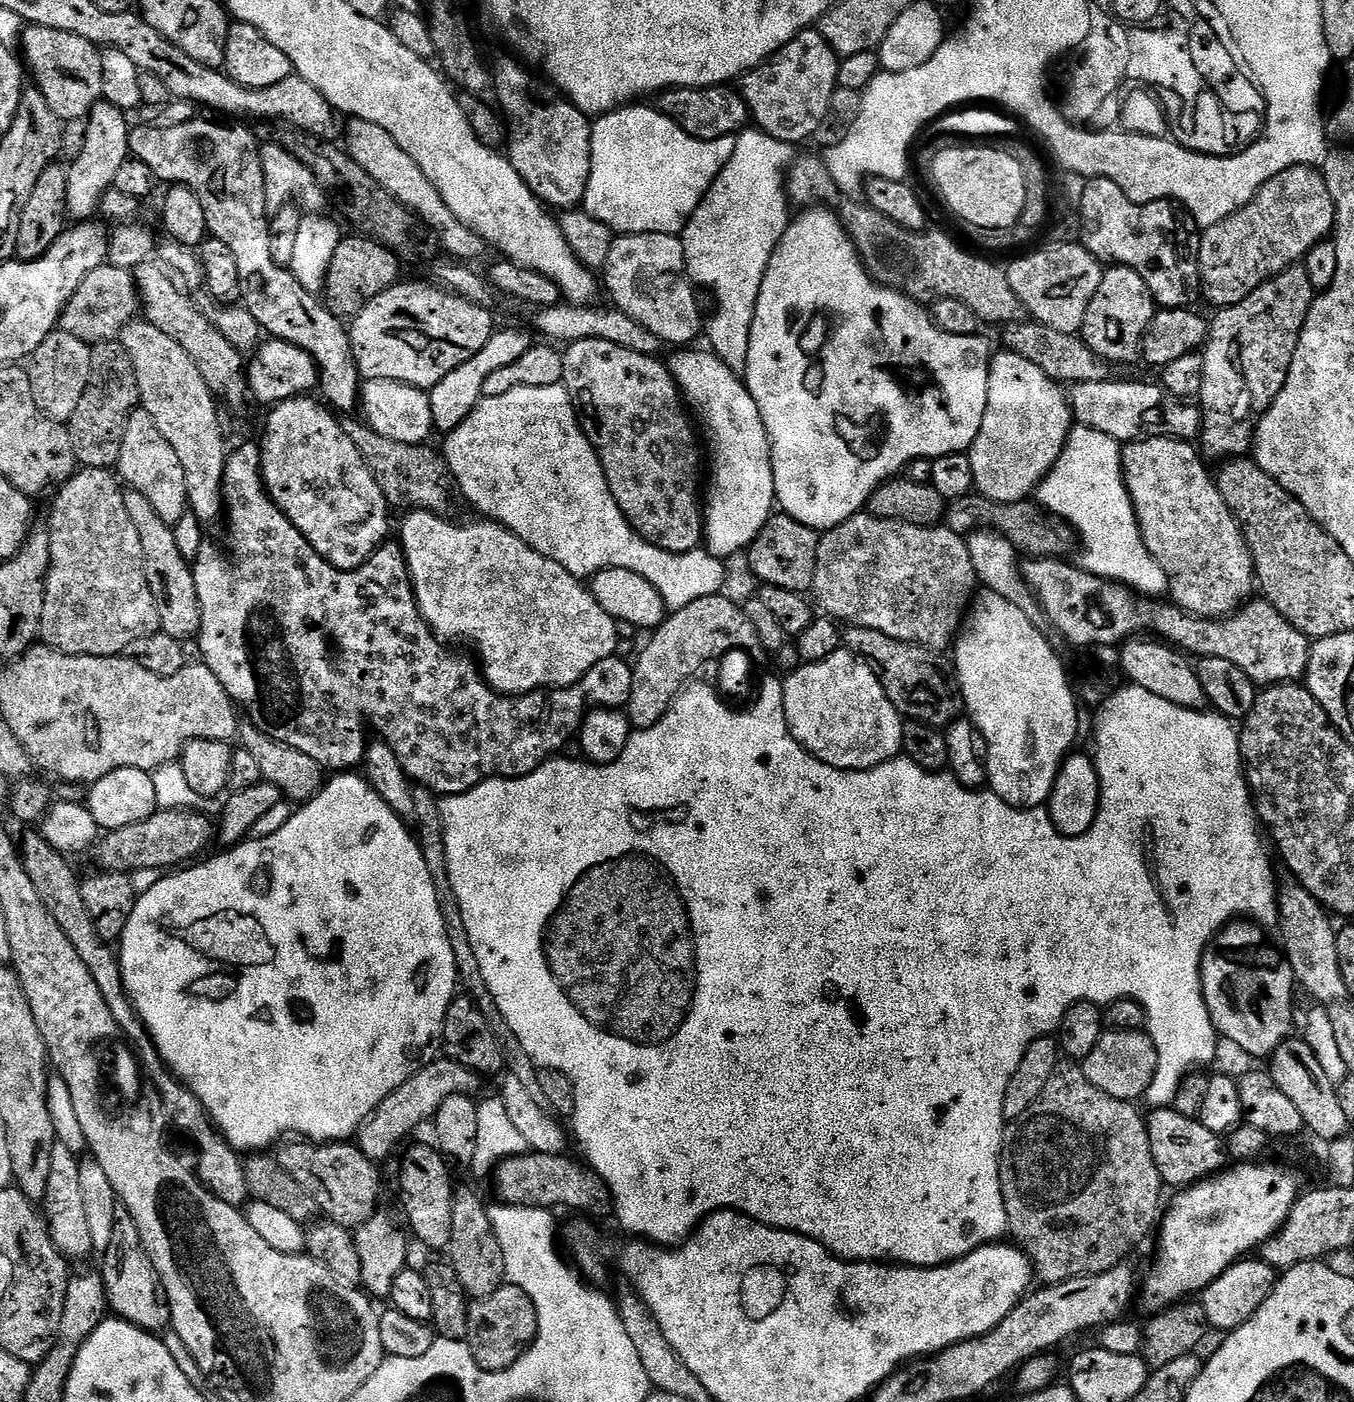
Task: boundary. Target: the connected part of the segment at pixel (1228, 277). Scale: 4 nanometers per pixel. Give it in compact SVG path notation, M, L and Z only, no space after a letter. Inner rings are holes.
M1301 166L1299 168L1287 168L1285 172L1279 172L1273 180L1267 180L1261 188L1256 192L1251 202L1244 208L1238 209L1234 214L1230 214L1224 220L1203 229L1204 237L1200 240L1200 252L1198 248L1198 264L1200 260L1200 288L1204 291L1204 296L1210 303L1216 304L1217 309L1227 308L1229 304L1237 304L1239 300L1243 300L1249 292L1258 284L1263 284L1265 280L1276 275L1277 272L1284 271L1285 268L1295 265L1297 262L1303 261L1310 249L1315 244L1321 243L1325 238L1333 235L1336 226L1336 211L1334 210L1334 202L1330 198L1330 192L1326 190L1326 182L1323 175L1315 167Z

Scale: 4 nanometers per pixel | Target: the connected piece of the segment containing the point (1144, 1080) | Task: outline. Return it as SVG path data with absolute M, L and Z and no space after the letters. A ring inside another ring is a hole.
M1106 1030L1100 1035L1098 1046L1090 1050L1090 1054L1084 1061L1082 1067L1086 1078L1098 1090L1110 1094L1112 1098L1136 1102L1147 1093L1148 1084L1156 1076L1156 1063L1158 1054L1156 1047L1147 1031L1119 1031Z

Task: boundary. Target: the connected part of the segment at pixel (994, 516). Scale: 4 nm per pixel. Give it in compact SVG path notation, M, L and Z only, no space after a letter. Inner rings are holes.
M979 494L961 496L947 513L947 527L953 528L958 533L963 533L969 527L969 525L967 526L968 516L973 520L973 525L995 528L996 531L1004 533L1007 540L1017 550L1021 553L1028 552L1024 554L1031 554L1033 557L1059 557L1071 544L1074 544L1074 533L1068 521L1061 520L1059 516L1053 516L1052 513L1041 508L1039 504L1029 502L1027 499L1018 500L1015 504L996 504Z

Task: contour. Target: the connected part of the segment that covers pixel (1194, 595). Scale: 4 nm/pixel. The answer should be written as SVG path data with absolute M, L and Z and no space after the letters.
M1149 436L1125 443L1122 448L1124 485L1128 487L1146 550L1150 550L1158 566L1162 566L1168 575L1167 591L1172 592L1171 599L1194 616L1223 618L1249 599L1248 591L1254 588L1252 555L1240 523L1226 506L1213 473L1210 468L1208 472L1199 454L1191 447L1189 441L1171 436Z

